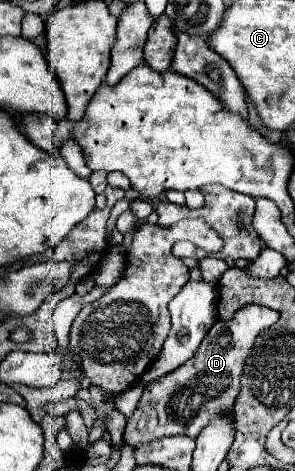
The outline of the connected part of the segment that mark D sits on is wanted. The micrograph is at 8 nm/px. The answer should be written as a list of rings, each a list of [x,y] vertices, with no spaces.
[[[254,304],[246,310],[240,310],[228,322],[218,320],[202,340],[194,358],[188,360],[188,364],[182,364],[176,372],[144,388],[138,408],[124,430],[126,442],[130,446],[136,446],[158,440],[162,436],[178,434],[196,438],[216,412],[232,410],[236,392],[240,388],[240,372],[244,368],[244,360],[248,358],[248,352],[252,352],[252,340],[256,340],[260,330],[272,326],[274,322],[276,312]]]

